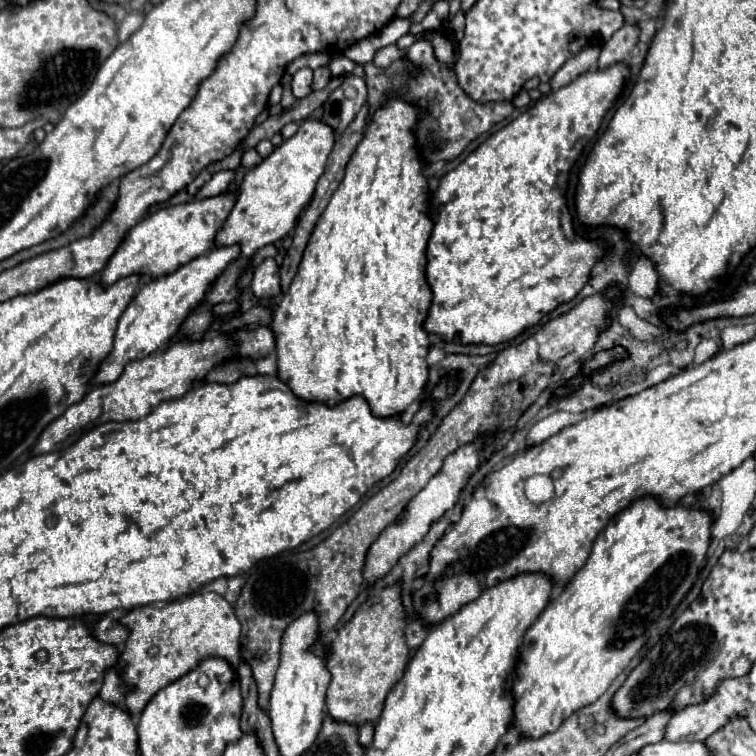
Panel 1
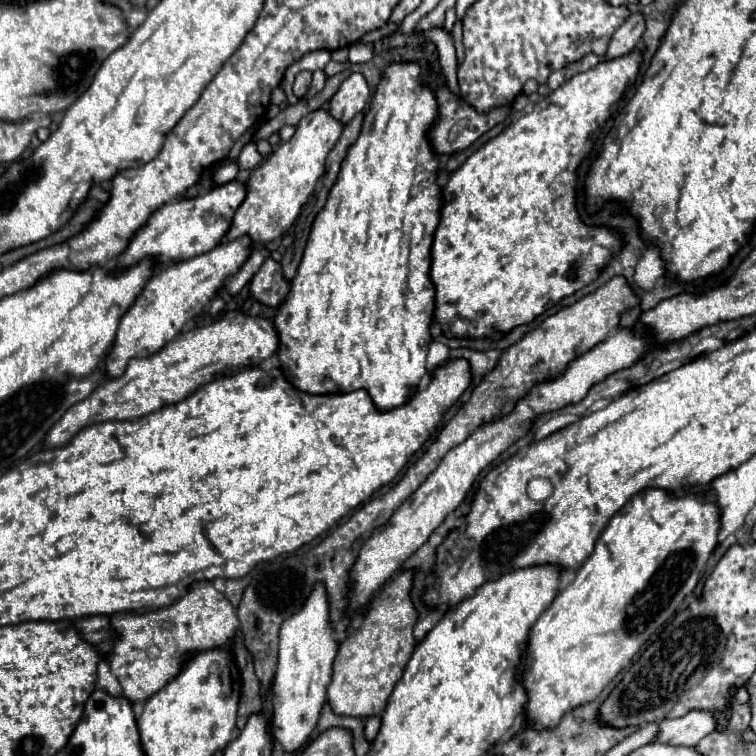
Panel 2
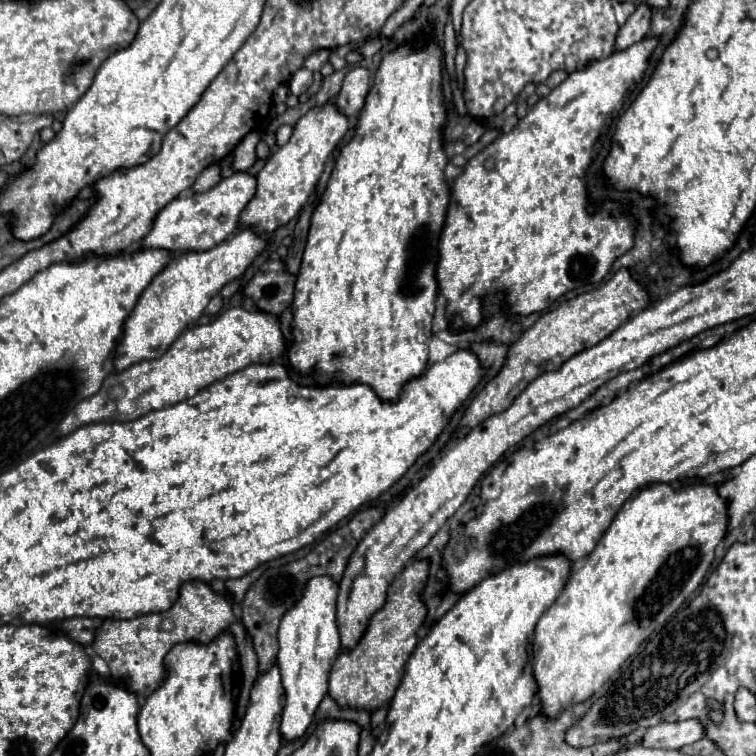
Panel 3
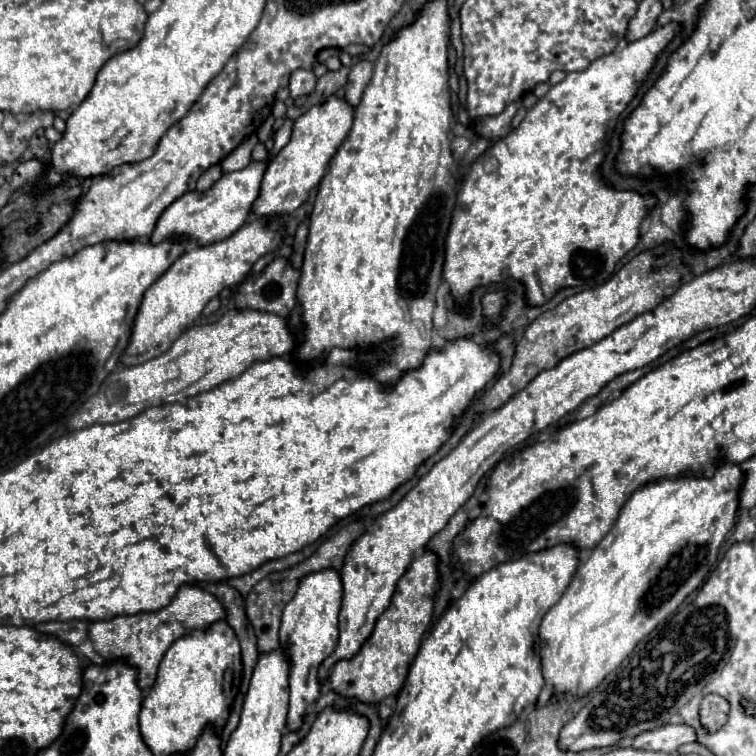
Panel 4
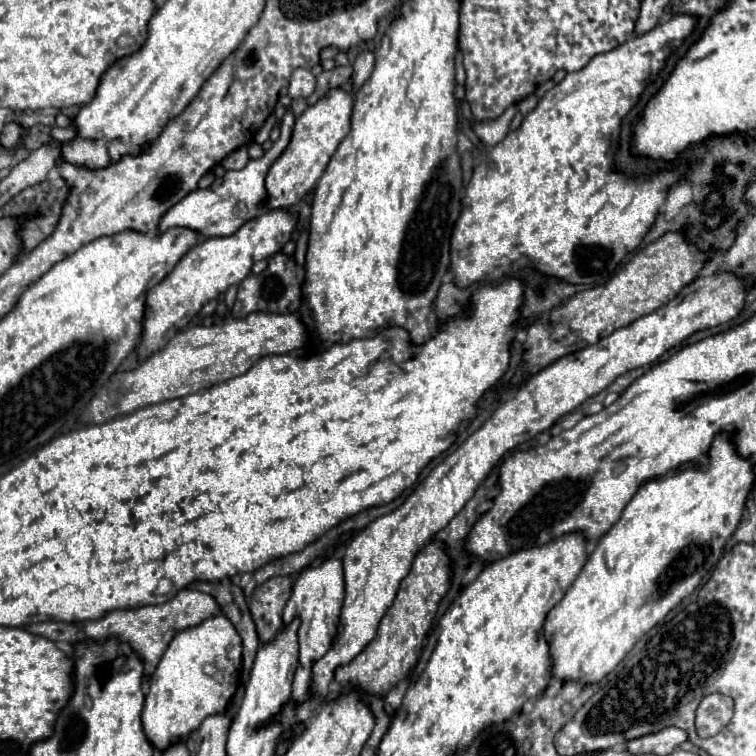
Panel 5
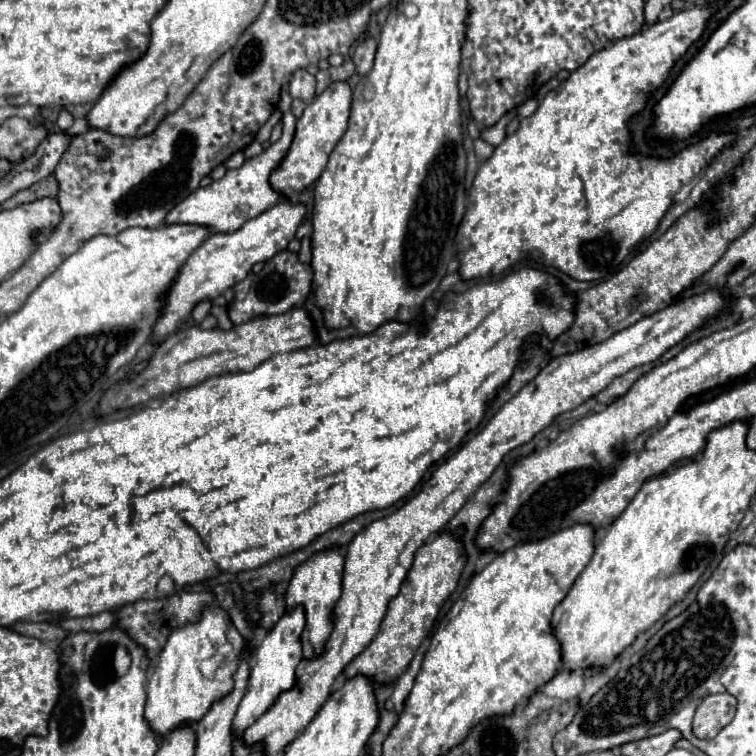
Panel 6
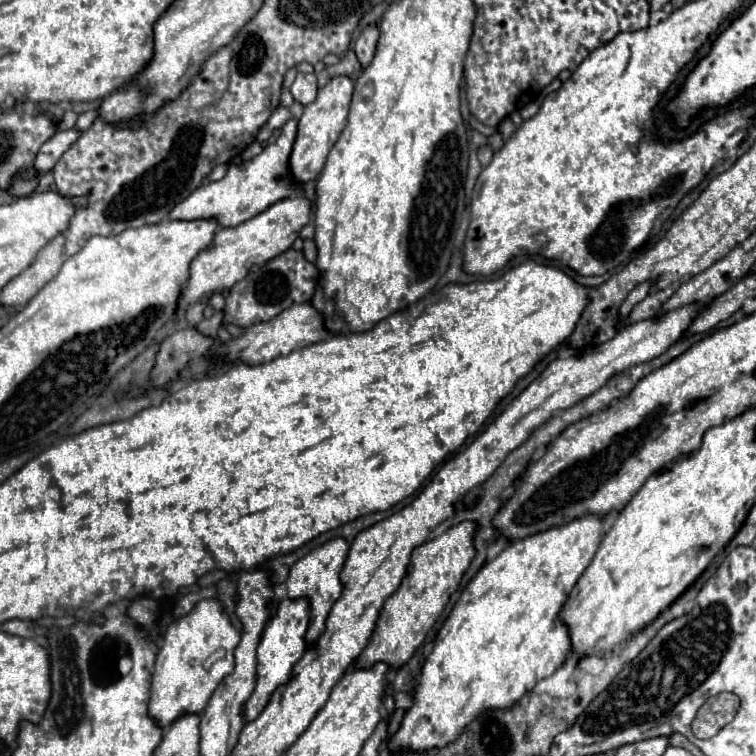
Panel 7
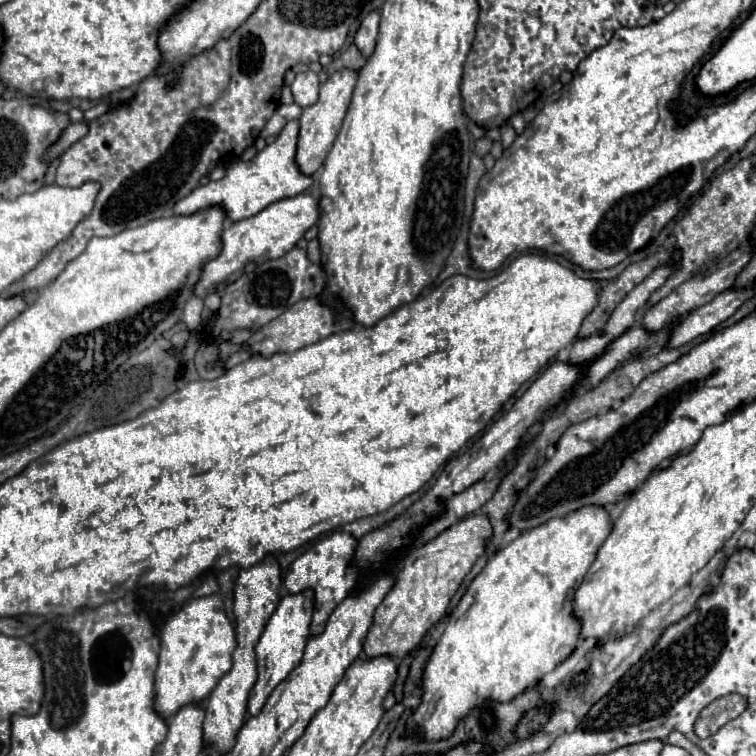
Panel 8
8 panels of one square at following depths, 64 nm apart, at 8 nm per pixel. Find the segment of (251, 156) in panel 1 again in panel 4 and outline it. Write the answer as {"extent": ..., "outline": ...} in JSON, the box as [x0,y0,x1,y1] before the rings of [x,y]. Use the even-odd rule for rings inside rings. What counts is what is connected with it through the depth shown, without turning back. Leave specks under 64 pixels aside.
{"extent":[220,134,258,172],"outline":[[[252,134],[250,138],[246,138],[232,154],[228,154],[228,156],[220,162],[222,172],[234,172],[234,170],[246,168],[246,166],[252,162],[252,160],[250,160],[250,152],[252,152],[252,148],[256,146],[256,142],[258,142],[256,134]]]}

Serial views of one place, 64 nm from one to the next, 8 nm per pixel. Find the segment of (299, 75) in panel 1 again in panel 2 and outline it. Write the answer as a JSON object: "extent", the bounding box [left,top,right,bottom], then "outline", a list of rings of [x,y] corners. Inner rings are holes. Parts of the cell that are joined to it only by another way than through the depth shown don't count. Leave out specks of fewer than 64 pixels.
{"extent":[294,72,312,98],"outline":[[[298,72],[296,80],[294,80],[294,96],[302,98],[308,90],[310,82],[312,82],[312,72]]]}

